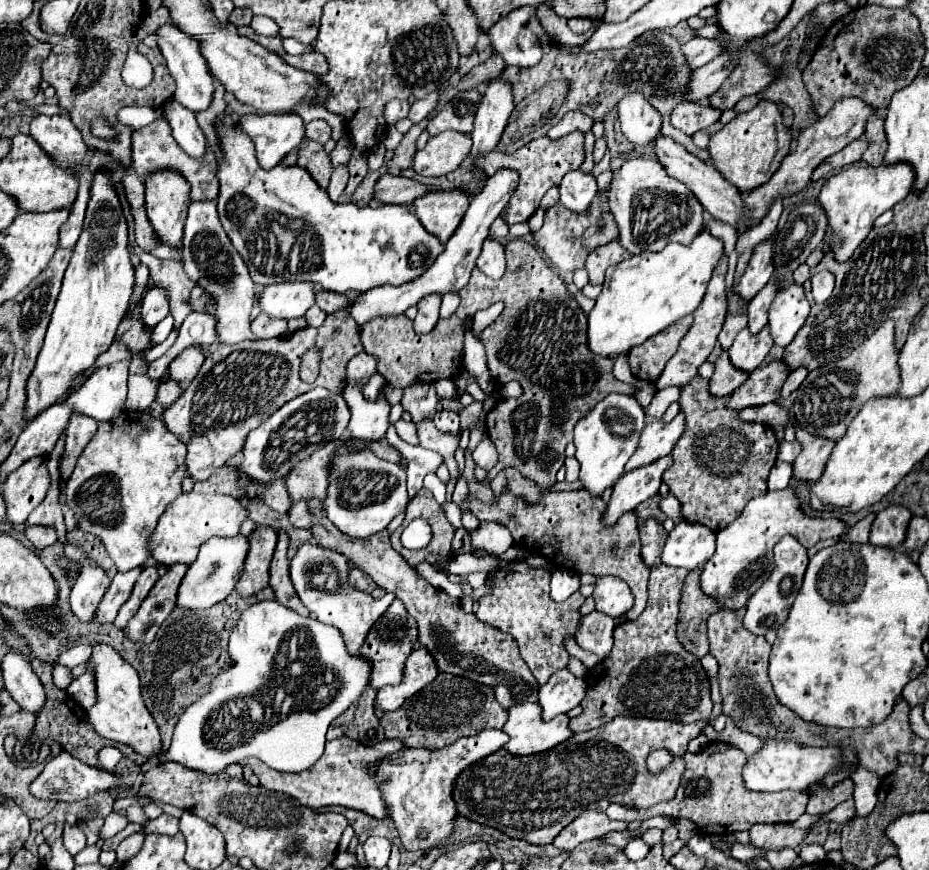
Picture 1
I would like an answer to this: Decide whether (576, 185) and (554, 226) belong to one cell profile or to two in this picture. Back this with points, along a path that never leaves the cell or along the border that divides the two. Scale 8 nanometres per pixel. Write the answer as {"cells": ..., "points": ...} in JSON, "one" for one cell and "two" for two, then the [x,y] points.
{"cells":"two","points":[[558,200],[569,211],[576,214],[586,214],[590,210],[595,197],[600,195]]}

